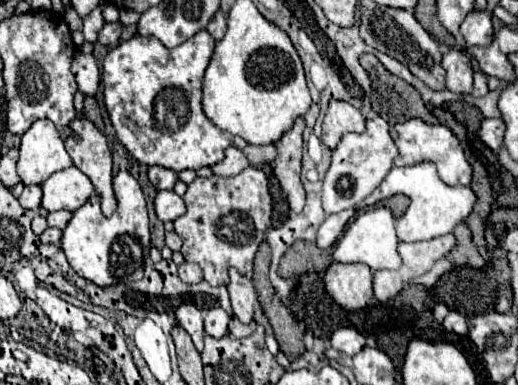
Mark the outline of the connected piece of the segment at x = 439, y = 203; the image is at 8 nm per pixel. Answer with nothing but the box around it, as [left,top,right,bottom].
[366,162,476,242]

